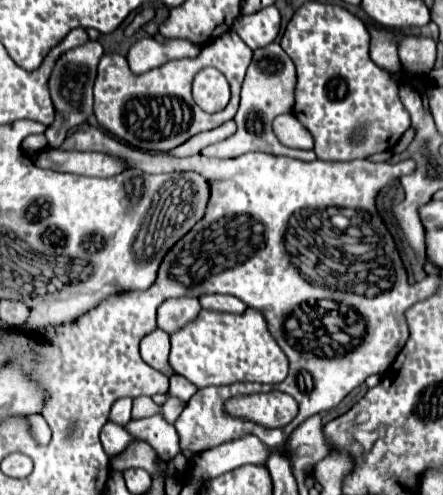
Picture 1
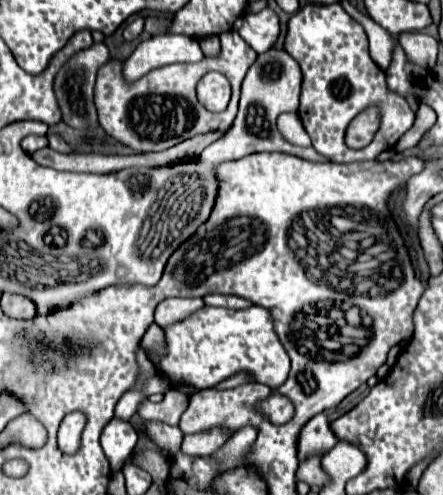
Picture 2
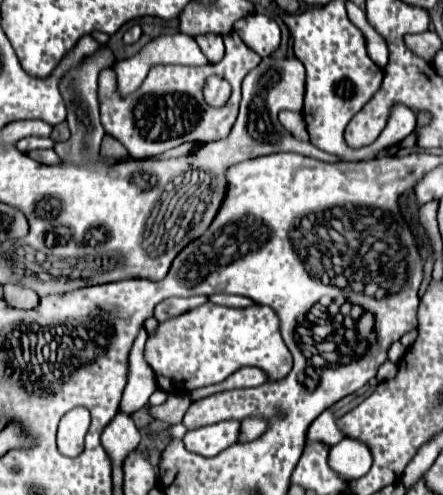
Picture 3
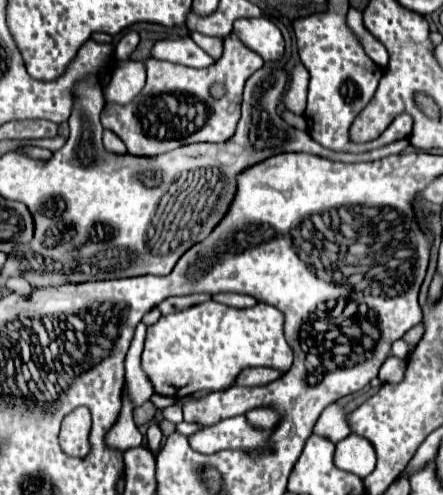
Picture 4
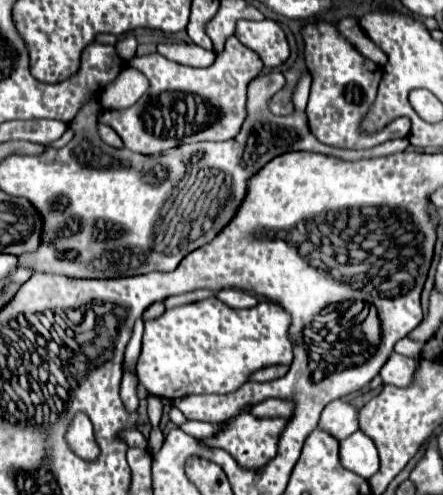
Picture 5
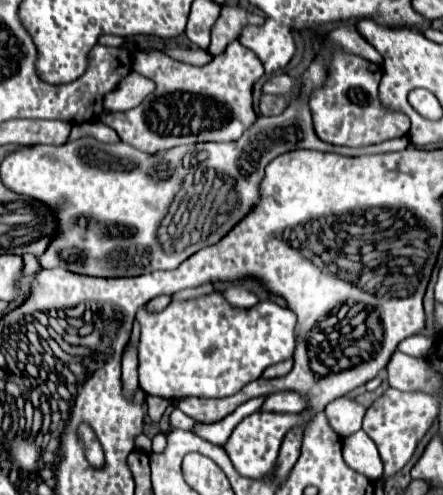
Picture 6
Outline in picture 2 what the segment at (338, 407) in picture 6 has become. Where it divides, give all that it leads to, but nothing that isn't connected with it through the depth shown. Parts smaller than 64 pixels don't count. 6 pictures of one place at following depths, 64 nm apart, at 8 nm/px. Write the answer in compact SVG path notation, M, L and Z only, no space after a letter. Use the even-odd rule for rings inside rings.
M326 414L314 416L300 434L300 460L304 460L310 452L324 454L338 442L338 436L330 428L330 420Z

